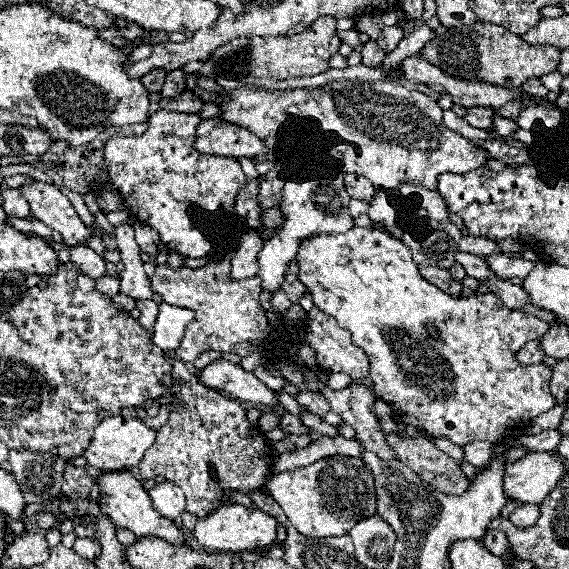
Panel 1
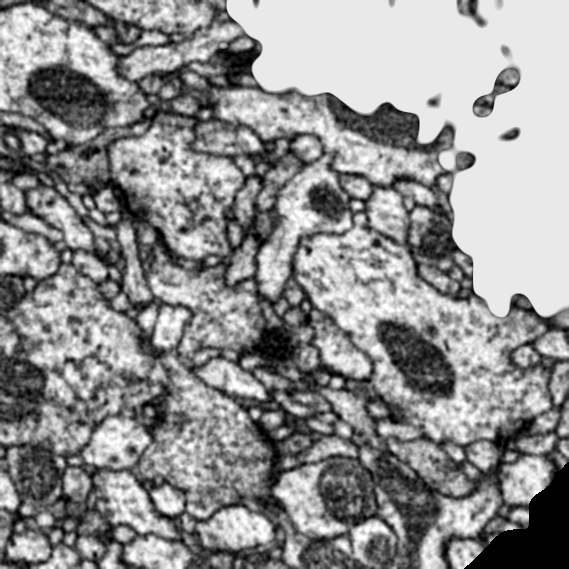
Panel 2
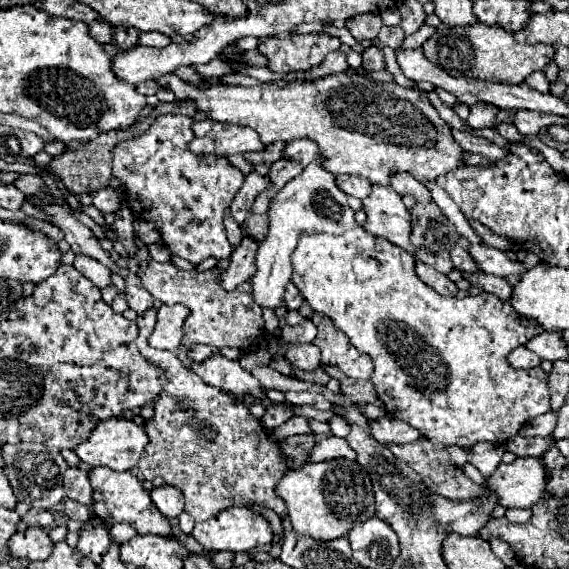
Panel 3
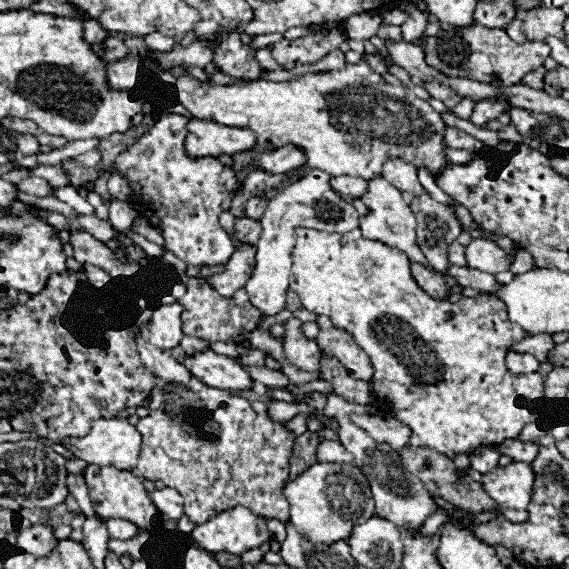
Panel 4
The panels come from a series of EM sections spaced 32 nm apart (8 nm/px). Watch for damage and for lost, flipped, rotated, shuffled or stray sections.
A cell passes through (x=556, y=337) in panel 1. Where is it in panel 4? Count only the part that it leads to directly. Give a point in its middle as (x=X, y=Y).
(x=540, y=346)

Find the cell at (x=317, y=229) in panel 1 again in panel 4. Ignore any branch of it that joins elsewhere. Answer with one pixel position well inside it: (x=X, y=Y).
(x=311, y=203)

